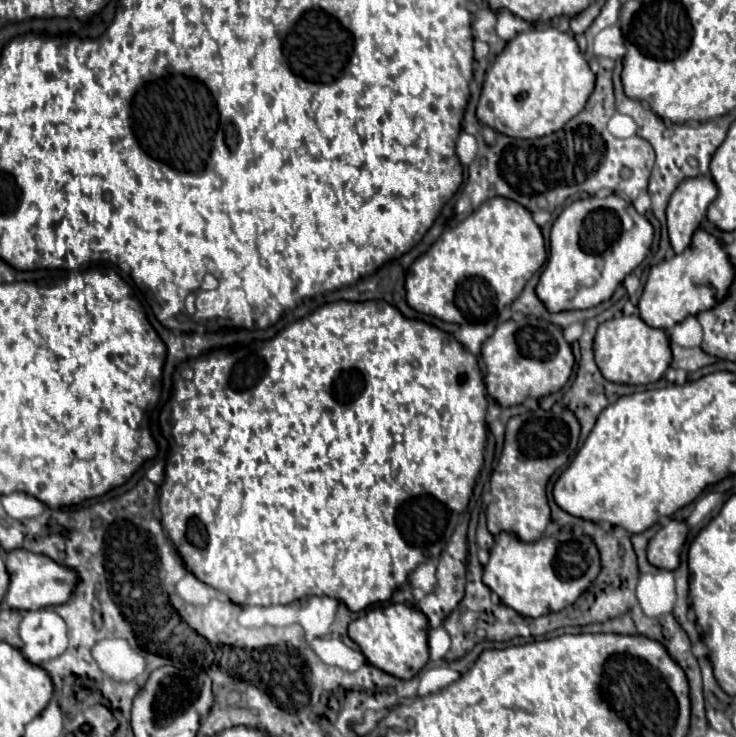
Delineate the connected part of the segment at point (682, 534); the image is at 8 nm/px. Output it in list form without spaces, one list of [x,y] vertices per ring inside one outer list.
[[[671,520],[663,526],[651,540],[647,550],[647,560],[651,566],[661,570],[675,570],[679,566],[681,546],[687,538],[687,526],[681,520]]]

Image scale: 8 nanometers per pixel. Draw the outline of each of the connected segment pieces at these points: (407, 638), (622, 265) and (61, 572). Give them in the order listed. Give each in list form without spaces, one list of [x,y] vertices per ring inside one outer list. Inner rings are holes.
[[[387,604],[371,608],[349,624],[349,638],[359,646],[367,662],[401,680],[411,680],[427,664],[427,632],[427,618],[413,604]]]
[[[619,196],[585,198],[569,204],[553,222],[549,236],[549,260],[535,288],[549,312],[587,310],[609,300],[623,278],[647,256],[653,226],[639,216],[631,202]]]
[[[11,550],[5,556],[5,564],[11,576],[9,590],[5,594],[5,602],[13,610],[31,610],[31,608],[65,604],[71,598],[71,592],[75,588],[75,574],[69,568],[55,564],[51,558],[29,552],[29,550]]]

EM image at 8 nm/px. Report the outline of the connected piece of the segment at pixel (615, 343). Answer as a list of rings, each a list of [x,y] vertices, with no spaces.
[[[623,316],[603,322],[595,334],[595,364],[601,374],[615,384],[651,384],[657,382],[671,364],[671,348],[663,330],[647,326],[639,316]]]

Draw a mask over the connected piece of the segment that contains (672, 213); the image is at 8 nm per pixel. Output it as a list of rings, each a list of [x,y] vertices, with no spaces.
[[[707,178],[683,180],[683,184],[679,184],[679,188],[671,194],[667,206],[667,232],[675,254],[683,252],[691,244],[693,232],[699,228],[707,206],[715,200],[715,196],[715,182]]]

